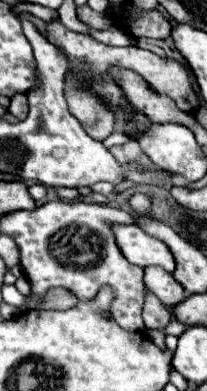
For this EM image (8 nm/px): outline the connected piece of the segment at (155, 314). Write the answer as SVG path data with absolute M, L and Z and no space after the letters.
M147 294L143 306L143 320L149 330L165 330L171 320L171 312L159 300L155 300L153 294Z

